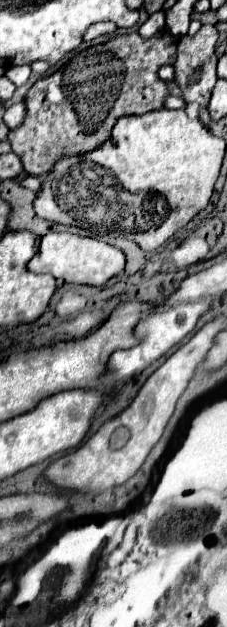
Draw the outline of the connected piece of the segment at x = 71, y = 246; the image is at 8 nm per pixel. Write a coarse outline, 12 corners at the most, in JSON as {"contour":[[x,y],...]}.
{"contour":[[47,233],[31,273],[101,287],[125,253],[75,233]]}

